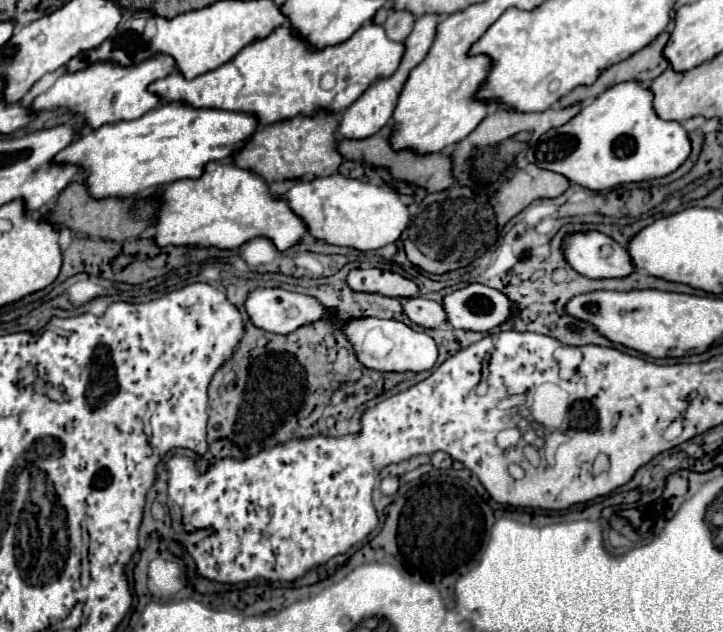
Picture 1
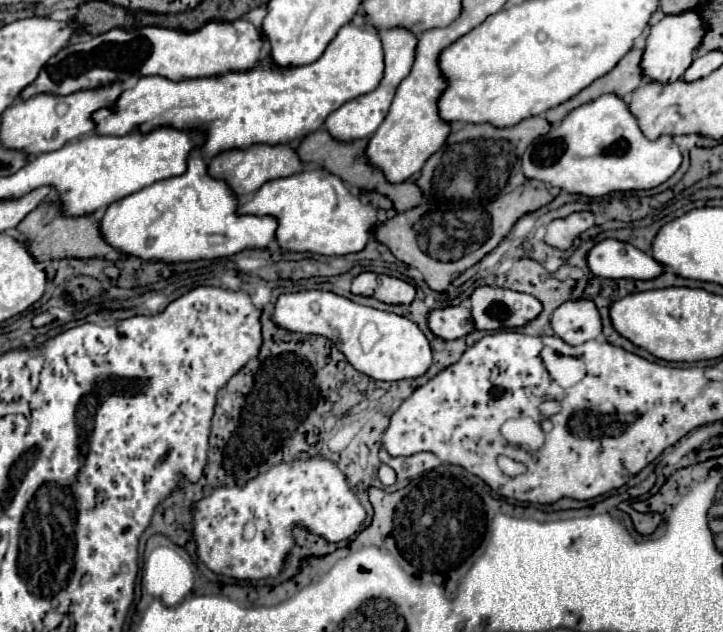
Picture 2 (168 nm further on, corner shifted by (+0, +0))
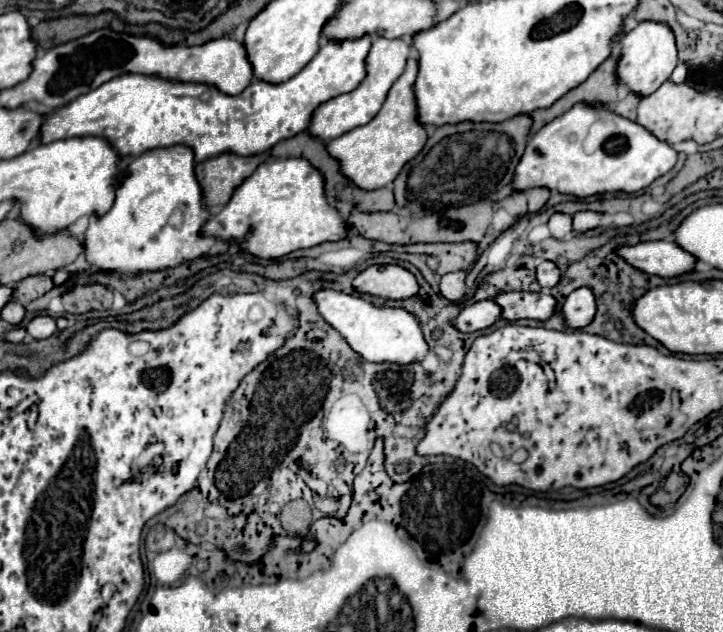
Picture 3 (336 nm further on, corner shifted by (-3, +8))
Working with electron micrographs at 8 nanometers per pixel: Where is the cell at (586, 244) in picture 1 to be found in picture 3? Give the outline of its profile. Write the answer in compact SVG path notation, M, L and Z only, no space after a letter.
M674 241L638 243L634 247L622 247L618 255L648 275L660 275L668 279L690 273L696 265L696 257L688 255L688 251Z

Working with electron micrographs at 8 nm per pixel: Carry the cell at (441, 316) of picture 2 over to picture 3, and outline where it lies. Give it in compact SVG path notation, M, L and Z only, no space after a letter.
M492 299L488 301L478 301L474 305L468 305L462 309L462 313L454 319L454 327L470 333L470 331L480 331L486 327L492 327L500 319L500 305Z

